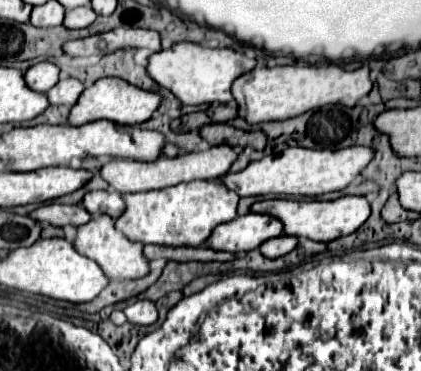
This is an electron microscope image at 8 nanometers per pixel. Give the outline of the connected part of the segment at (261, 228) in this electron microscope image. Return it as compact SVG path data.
M247 213L219 225L207 243L217 251L247 253L279 235L283 235L283 223L279 219L263 213Z

